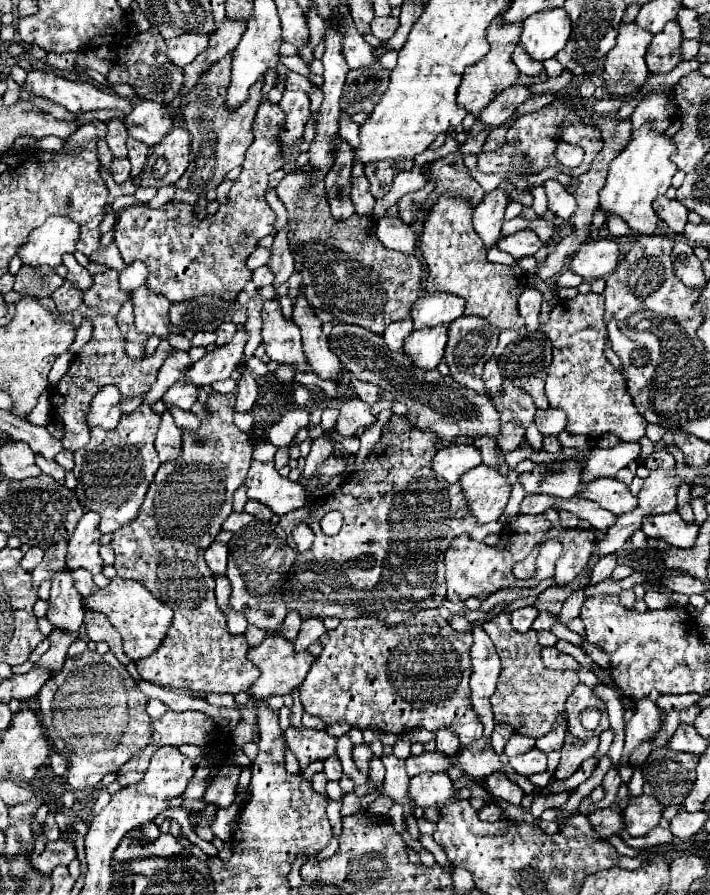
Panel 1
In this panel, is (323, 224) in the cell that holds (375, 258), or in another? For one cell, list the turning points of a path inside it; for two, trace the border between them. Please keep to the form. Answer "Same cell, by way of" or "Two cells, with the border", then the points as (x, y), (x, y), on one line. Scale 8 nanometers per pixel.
Same cell, by way of (345, 245)

